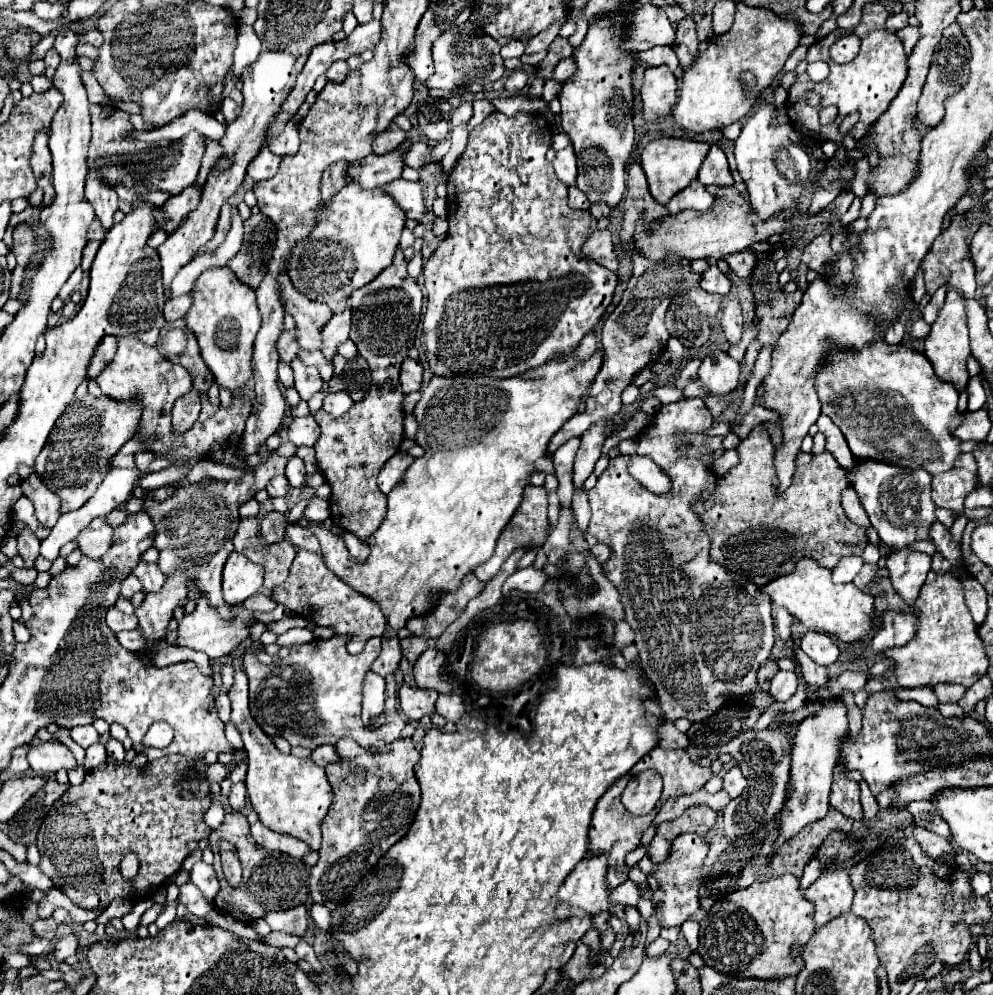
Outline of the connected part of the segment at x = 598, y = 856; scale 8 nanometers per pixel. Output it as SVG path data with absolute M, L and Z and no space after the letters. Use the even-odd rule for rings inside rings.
M590 853L584 857L584 861L580 861L580 865L576 865L576 869L568 875L568 881L564 881L564 885L560 887L560 905L556 909L556 915L560 919L566 919L570 915L570 907L580 907L594 917L594 927L598 929L600 933L600 939L602 939L602 949L600 951L608 951L606 945L612 945L616 933L610 931L610 925L608 925L608 919L610 919L610 913L608 913L608 907L610 907L610 887L608 887L608 881L606 881L606 875L608 875L608 857L604 853Z

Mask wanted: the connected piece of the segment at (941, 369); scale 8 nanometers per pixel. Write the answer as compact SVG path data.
M948 289L946 293L946 303L942 311L938 313L938 319L932 323L932 329L928 337L924 339L926 351L924 355L928 361L934 365L934 373L938 379L952 383L958 391L962 391L970 379L968 369L966 369L966 359L972 355L970 353L970 339L968 339L968 315L966 315L966 299L958 295L956 289Z

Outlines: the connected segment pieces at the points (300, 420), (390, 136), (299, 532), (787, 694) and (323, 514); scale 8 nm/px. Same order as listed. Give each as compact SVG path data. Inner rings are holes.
M312 413L304 417L294 417L292 423L288 425L288 439L298 447L300 445L314 447L318 437L320 437L320 427L316 425L316 419Z
M390 123L382 133L378 133L372 141L372 151L376 155L384 155L392 149L396 149L396 145L400 145L400 141L404 141L406 131L402 131L396 123Z
M288 525L286 527L286 539L292 545L300 547L300 549L306 549L306 551L312 551L312 553L320 553L318 539L310 531L306 531L306 529L298 527L298 525Z
M778 671L770 681L770 695L776 701L788 701L796 693L798 681L794 671Z
M312 497L310 505L304 510L303 515L312 520L321 521L330 516L329 501Z

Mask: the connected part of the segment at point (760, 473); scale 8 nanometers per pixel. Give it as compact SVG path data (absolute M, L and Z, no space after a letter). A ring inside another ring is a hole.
M756 425L746 439L738 443L740 451L740 463L728 471L726 477L716 481L716 489L710 495L706 503L696 503L696 511L706 523L708 535L712 537L712 559L720 561L726 569L744 575L752 583L764 587L768 581L774 581L776 577L782 577L786 573L792 573L796 567L796 561L810 557L820 561L820 565L834 569L836 563L842 557L850 555L862 555L864 547L868 545L866 529L862 525L850 523L846 517L840 497L842 491L852 487L850 471L844 469L830 451L824 451L820 455L812 455L812 461L808 465L796 467L796 473L792 477L792 483L786 491L778 491L778 477L774 471L774 445L770 431L766 425Z

